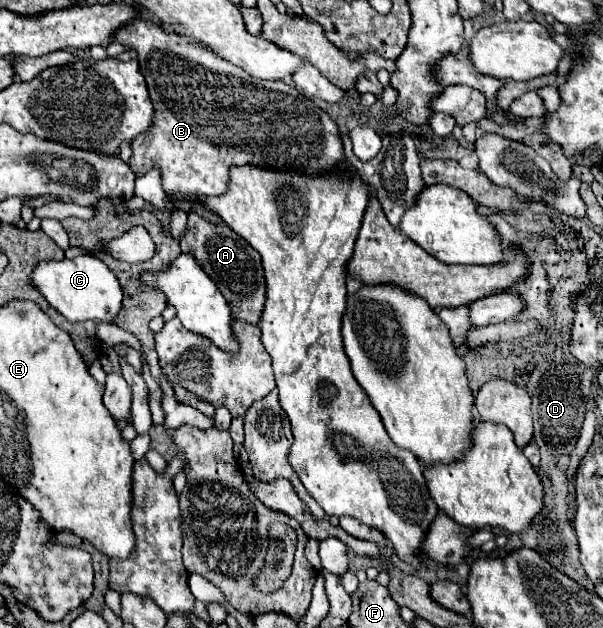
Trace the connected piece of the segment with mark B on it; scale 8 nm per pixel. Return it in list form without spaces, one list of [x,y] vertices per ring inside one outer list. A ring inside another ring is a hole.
[[[136,18],[124,24],[112,34],[112,42],[136,50],[140,72],[146,78],[156,110],[152,130],[132,142],[130,168],[136,176],[144,176],[152,168],[160,170],[162,186],[174,200],[180,196],[178,202],[182,202],[182,198],[184,202],[190,202],[196,196],[224,194],[228,190],[228,170],[232,166],[252,164],[274,170],[292,170],[304,176],[320,176],[328,172],[334,174],[346,162],[338,124],[296,88],[284,82],[264,84],[264,80],[248,76],[240,66],[220,58],[204,44],[188,36],[178,36],[176,32],[166,32],[152,20]]]

